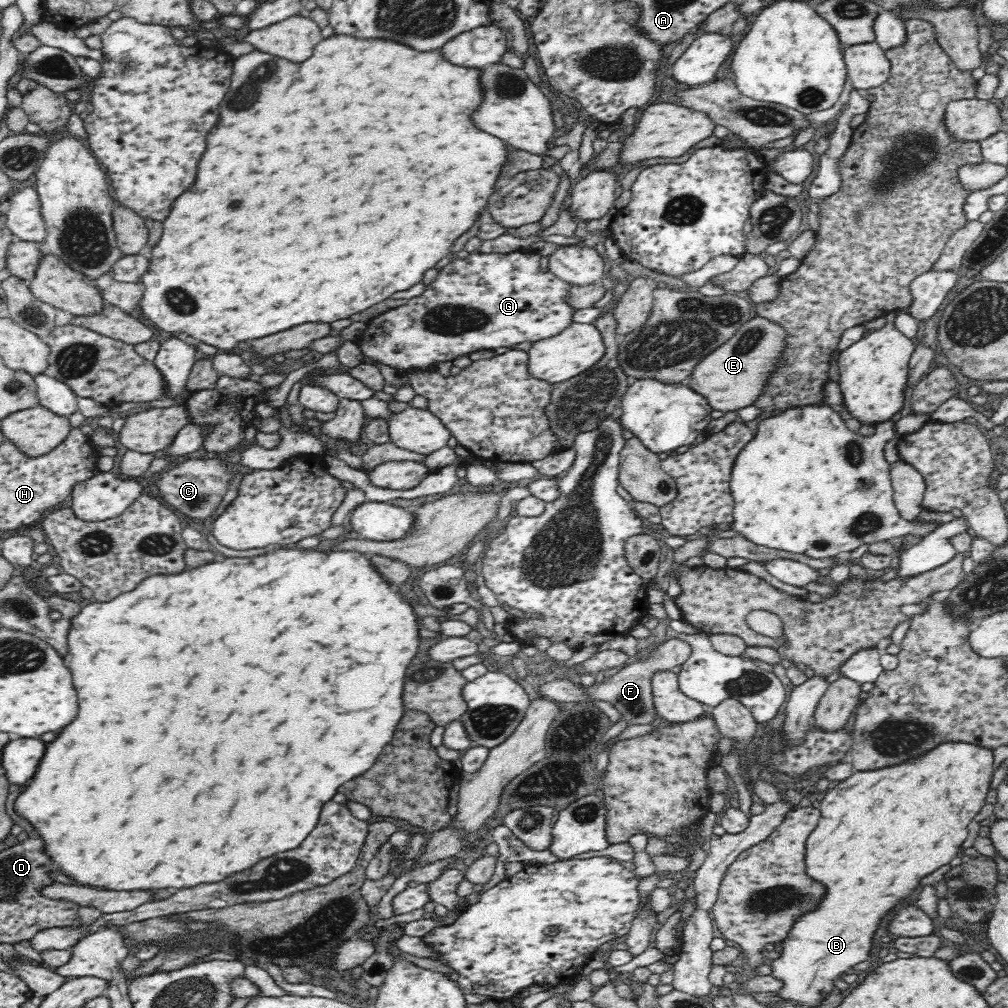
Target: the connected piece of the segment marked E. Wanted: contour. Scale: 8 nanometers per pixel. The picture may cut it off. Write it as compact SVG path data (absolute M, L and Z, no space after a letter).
M756 316L742 324L720 348L705 356L684 384L706 398L710 407L724 414L754 405L764 392L769 376L775 371L785 344L786 331L779 324Z

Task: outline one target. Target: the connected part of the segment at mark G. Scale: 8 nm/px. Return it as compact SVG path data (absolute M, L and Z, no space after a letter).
M531 249L506 254L470 252L464 259L454 259L439 270L436 279L425 290L405 305L376 315L355 342L363 354L363 362L386 364L404 373L408 370L432 371L438 362L453 361L474 350L493 350L500 346L511 347L520 342L536 342L560 334L572 323L575 308L565 301L568 284L554 276L549 269L540 269L538 253Z

